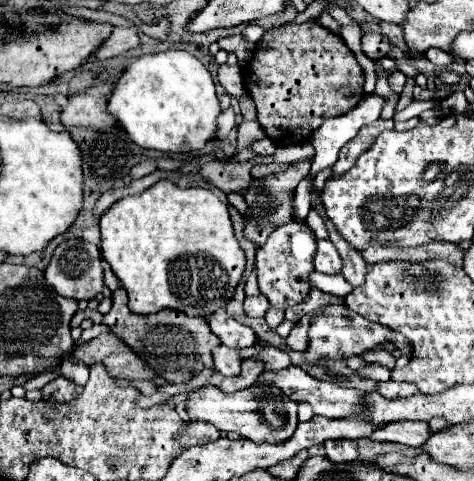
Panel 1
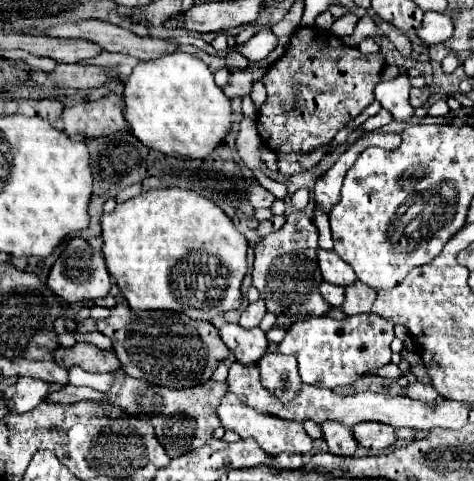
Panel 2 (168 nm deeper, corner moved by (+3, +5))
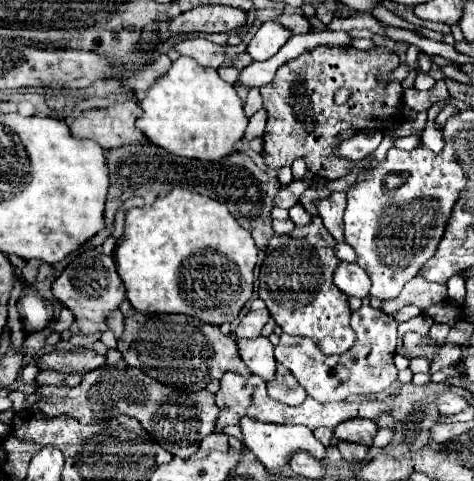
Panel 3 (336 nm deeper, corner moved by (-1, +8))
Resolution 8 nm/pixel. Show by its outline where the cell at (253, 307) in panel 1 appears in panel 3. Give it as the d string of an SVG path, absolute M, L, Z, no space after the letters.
M252 310L252 312L244 314L244 318L240 320L234 334L240 338L256 338L256 336L260 336L260 330L268 322L268 318L270 318L268 310Z

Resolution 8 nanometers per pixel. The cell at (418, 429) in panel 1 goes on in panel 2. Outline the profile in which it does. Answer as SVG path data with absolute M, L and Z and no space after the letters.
M358 423L352 427L352 435L356 437L358 445L366 447L370 453L386 449L396 441L394 427L384 423Z

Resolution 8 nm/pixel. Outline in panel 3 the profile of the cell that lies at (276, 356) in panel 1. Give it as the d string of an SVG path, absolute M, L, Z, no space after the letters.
M278 362L274 380L268 382L268 394L270 394L270 398L274 398L282 404L288 404L288 406L298 406L308 396L304 392L304 388L298 384L298 380L292 376L292 372L288 372L288 368L280 362Z

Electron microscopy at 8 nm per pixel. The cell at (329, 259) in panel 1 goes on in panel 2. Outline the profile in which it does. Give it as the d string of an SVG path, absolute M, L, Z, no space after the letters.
M320 249L318 251L318 263L320 263L322 277L326 283L340 285L340 287L348 287L348 285L356 283L356 273L334 251Z

